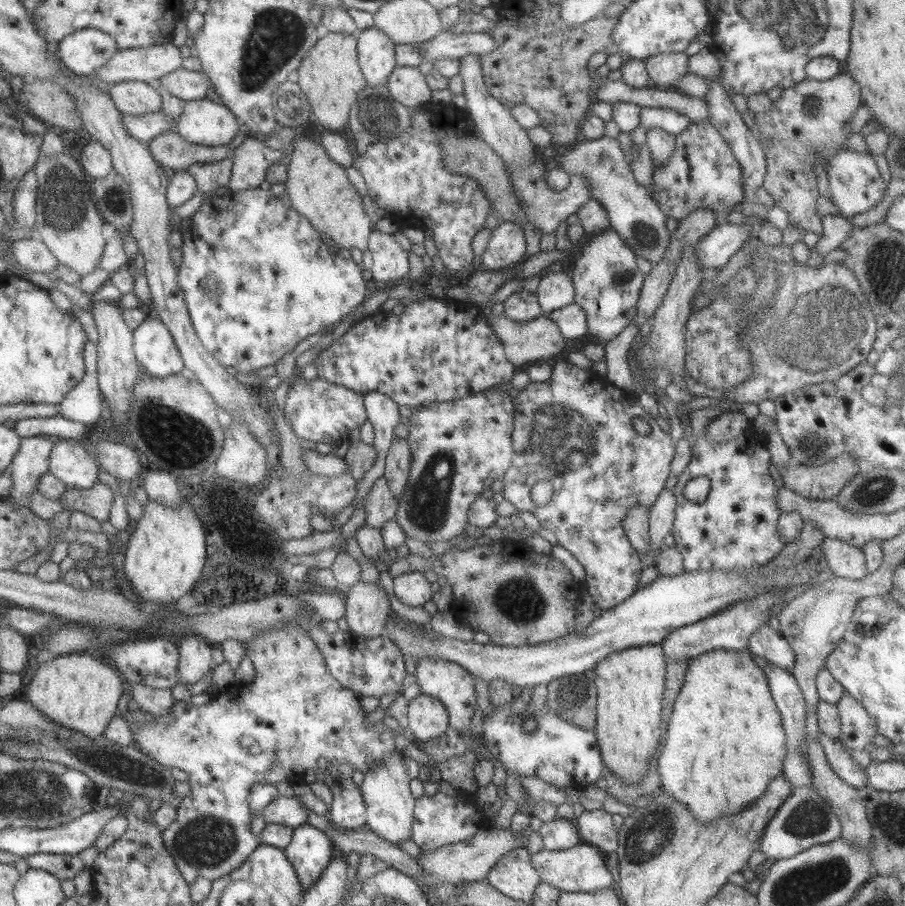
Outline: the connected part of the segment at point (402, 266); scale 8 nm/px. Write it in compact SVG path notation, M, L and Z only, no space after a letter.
M374 230L370 233L368 239L368 250L372 253L374 264L371 268L372 276L380 282L388 282L388 280L399 281L408 276L409 262L408 251L404 251L402 246L396 242L394 235Z

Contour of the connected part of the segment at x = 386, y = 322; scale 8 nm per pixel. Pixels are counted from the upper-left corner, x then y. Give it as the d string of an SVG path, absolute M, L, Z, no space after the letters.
M424 296L422 299L414 299L414 301L405 305L400 315L394 315L390 308L386 308L378 310L371 315L367 315L365 318L362 318L362 320L358 320L345 334L334 339L333 343L331 343L327 349L324 349L312 363L317 368L317 377L326 382L339 384L345 388L350 388L353 392L361 393L362 395L378 392L388 396L396 404L406 404L406 406L410 406L412 410L420 409L434 402L450 401L463 397L469 398L471 395L476 395L477 393L488 390L488 388L494 388L496 384L511 382L513 376L519 369L507 359L504 345L492 330L490 323L487 321L487 317L488 316L483 313L482 307L472 301Z

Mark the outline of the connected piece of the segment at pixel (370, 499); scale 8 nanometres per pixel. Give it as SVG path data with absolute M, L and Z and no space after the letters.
M385 476L375 480L364 500L365 524L382 530L384 524L395 518L399 501L394 498Z

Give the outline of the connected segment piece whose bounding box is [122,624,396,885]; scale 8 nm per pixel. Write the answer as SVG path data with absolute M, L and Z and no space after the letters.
M290 624L290 626L284 626L282 630L268 630L262 636L252 638L252 642L245 644L245 655L250 658L250 662L254 666L254 672L256 672L254 680L248 683L248 688L230 688L228 692L217 692L207 704L201 706L195 706L189 700L176 701L172 705L170 712L162 716L146 712L142 709L131 711L122 716L128 720L128 724L132 723L130 729L132 730L132 735L134 735L133 743L138 745L144 754L151 756L160 764L171 769L180 768L180 770L184 770L189 775L188 782L191 784L190 794L185 796L177 806L176 820L168 828L163 830L163 843L168 854L170 854L176 866L178 866L178 871L182 873L182 877L190 885L200 877L214 881L219 877L226 876L226 874L237 870L250 854L258 848L258 845L262 844L261 835L254 834L251 831L251 808L248 802L250 789L256 782L276 784L277 782L288 781L293 783L295 778L300 778L307 770L314 770L319 776L326 769L333 768L334 765L342 763L350 763L355 771L358 770L358 772L365 774L365 772L370 772L375 766L378 766L386 755L396 750L396 732L386 727L382 721L376 723L376 725L368 723L368 712L363 711L359 694L349 688L344 688L338 680L332 677L332 673L326 667L324 654L320 653L320 649L318 649L314 639L300 626L292 626Z

